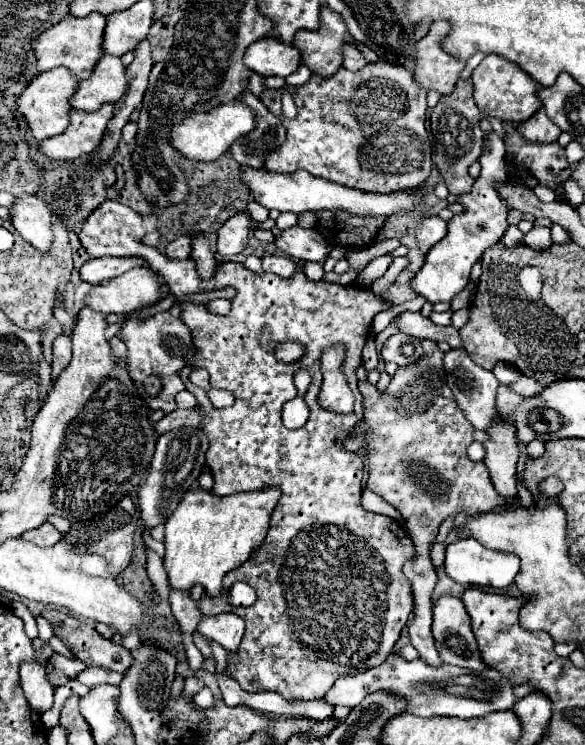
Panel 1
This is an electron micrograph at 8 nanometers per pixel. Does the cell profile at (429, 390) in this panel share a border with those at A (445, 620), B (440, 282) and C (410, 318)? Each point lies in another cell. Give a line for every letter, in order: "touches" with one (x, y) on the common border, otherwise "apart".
A: touches (434, 637)
B: apart
C: touches (430, 339)

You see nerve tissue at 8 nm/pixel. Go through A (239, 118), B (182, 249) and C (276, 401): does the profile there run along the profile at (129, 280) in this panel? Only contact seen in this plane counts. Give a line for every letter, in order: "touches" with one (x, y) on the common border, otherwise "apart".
A: apart
B: apart
C: touches (157, 272)

